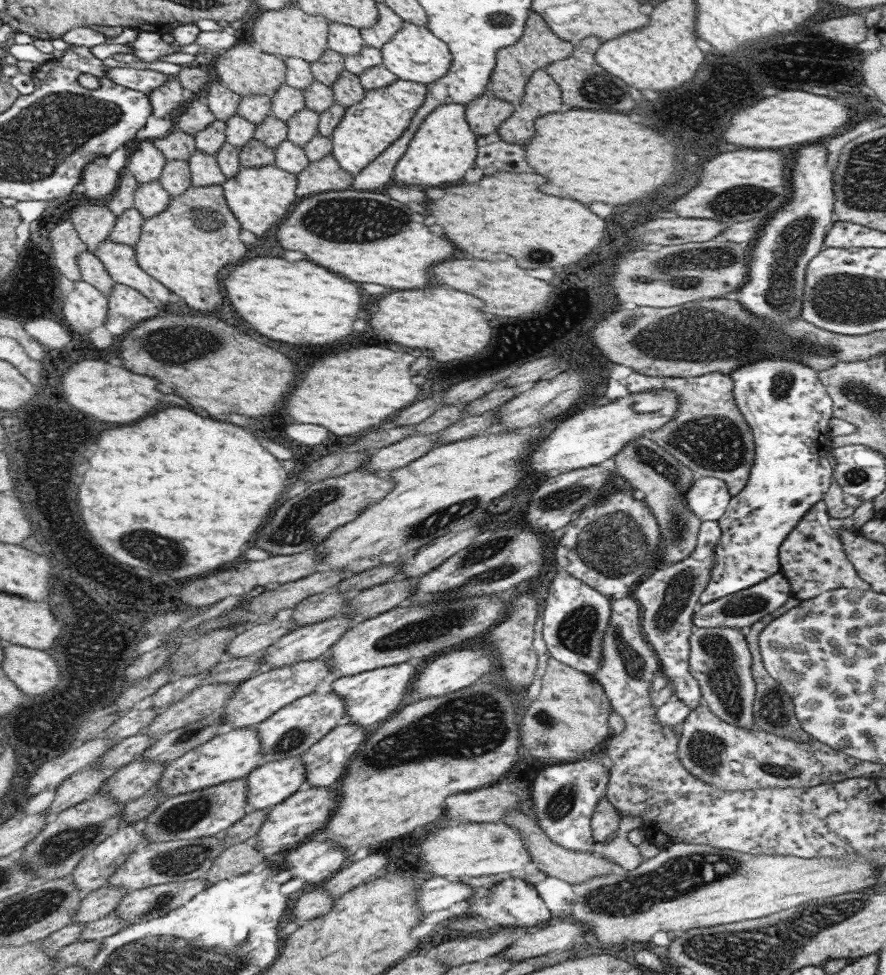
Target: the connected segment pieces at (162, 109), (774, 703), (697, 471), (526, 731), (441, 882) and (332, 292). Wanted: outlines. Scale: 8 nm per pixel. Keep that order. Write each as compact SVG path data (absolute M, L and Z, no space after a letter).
M170 79L163 85L147 92L147 97L152 105L152 115L164 120L168 114L172 120L175 120L175 117L178 116L188 102L188 93L181 85L181 82L174 79Z
M794 597L789 598L788 602L786 602L784 606L777 608L770 614L766 614L764 618L761 618L761 620L752 624L752 626L750 626L750 632L748 632L748 635L745 636L745 639L748 643L751 657L753 658L751 671L754 680L756 681L756 694L753 702L753 719L755 727L760 728L764 732L775 734L776 736L783 736L784 738L807 742L809 740L808 738L810 738L810 734L802 728L800 721L796 718L793 700L790 700L786 689L768 674L768 671L763 666L763 660L759 649L759 634L762 632L762 629L774 619L782 616L782 614L784 614L787 610L798 606L800 602L800 600Z
M633 372L620 382L622 386L626 386L628 393L644 393L655 389L667 389L676 393L678 395L677 413L665 425L654 429L646 436L658 446L664 447L668 454L672 454L676 461L682 463L684 467L688 467L696 477L709 476L722 479L727 484L732 497L747 485L748 475L754 466L754 458L756 458L755 442L750 425L736 406L734 383L729 375L711 372L699 377L680 378L646 376Z
M550 657L546 664L546 671L542 676L540 694L526 706L521 716L522 752L528 756L544 758L552 764L562 762L562 760L565 760L566 763L578 760L580 756L584 757L586 752L590 752L592 748L612 735L612 730L608 726L608 716L611 711L610 699L595 677Z
M430 877L417 888L415 898L419 910L426 915L436 910L444 910L456 902L468 900L474 888L463 884L461 878Z
M280 258L246 260L228 272L228 278L224 278L224 290L226 290L226 298L232 304L232 308L250 328L258 330L260 334L272 340L282 340L290 344L330 346L336 340L342 342L348 336L352 336L352 320L364 308L360 288L354 282L348 282L336 276L334 272L322 266L316 266L308 260L298 260L298 262L286 262Z

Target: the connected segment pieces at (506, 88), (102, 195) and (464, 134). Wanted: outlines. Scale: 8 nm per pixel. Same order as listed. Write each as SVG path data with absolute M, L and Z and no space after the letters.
M530 11L519 41L503 46L496 53L495 69L487 84L487 92L500 100L511 102L514 105L520 104L531 74L538 69L546 68L551 62L569 57L572 54L573 45L574 43L557 37L537 12Z
M96 157L91 163L84 165L81 183L86 187L86 196L90 201L104 203L116 190L119 172L108 167L108 157Z
M452 103L432 110L416 130L406 152L394 167L393 180L402 184L418 184L444 188L452 182L460 182L475 164L477 157L477 134L469 128L465 117L465 106Z

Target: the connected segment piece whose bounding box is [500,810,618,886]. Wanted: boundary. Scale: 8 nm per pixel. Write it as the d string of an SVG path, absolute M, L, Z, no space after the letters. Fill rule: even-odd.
M507 811L500 822L511 826L511 828L514 828L520 833L520 837L524 841L524 848L528 851L534 864L537 864L538 870L550 877L555 877L569 884L573 884L573 886L578 886L578 884L582 884L582 882L586 882L590 878L608 876L608 874L611 874L609 872L610 868L618 865L606 856L603 859L598 859L592 852L576 852L575 850L568 850L563 846L556 845L554 841L550 841L550 837L544 833L544 830L539 827L537 822L532 822L526 814L520 811Z

